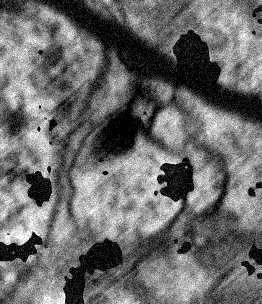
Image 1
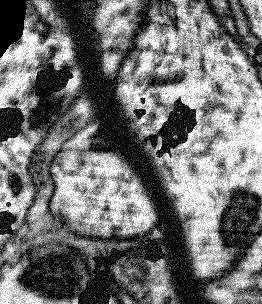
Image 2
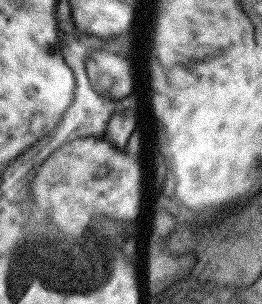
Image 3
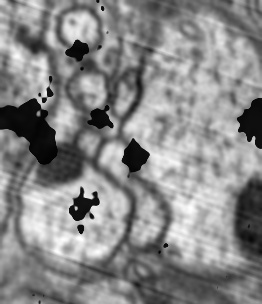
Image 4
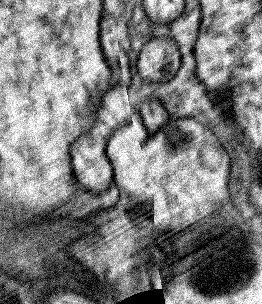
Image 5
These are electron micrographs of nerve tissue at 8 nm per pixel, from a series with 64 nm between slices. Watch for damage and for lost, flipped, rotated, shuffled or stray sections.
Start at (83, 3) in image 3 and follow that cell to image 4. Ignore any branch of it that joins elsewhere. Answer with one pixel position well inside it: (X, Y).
(81, 30)

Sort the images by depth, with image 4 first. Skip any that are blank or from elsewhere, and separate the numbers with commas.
4, 1, 2, 5, 3

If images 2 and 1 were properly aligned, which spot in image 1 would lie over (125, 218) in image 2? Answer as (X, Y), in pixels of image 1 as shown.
(149, 211)

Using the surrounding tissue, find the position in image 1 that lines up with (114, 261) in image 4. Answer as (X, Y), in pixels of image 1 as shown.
(170, 235)

